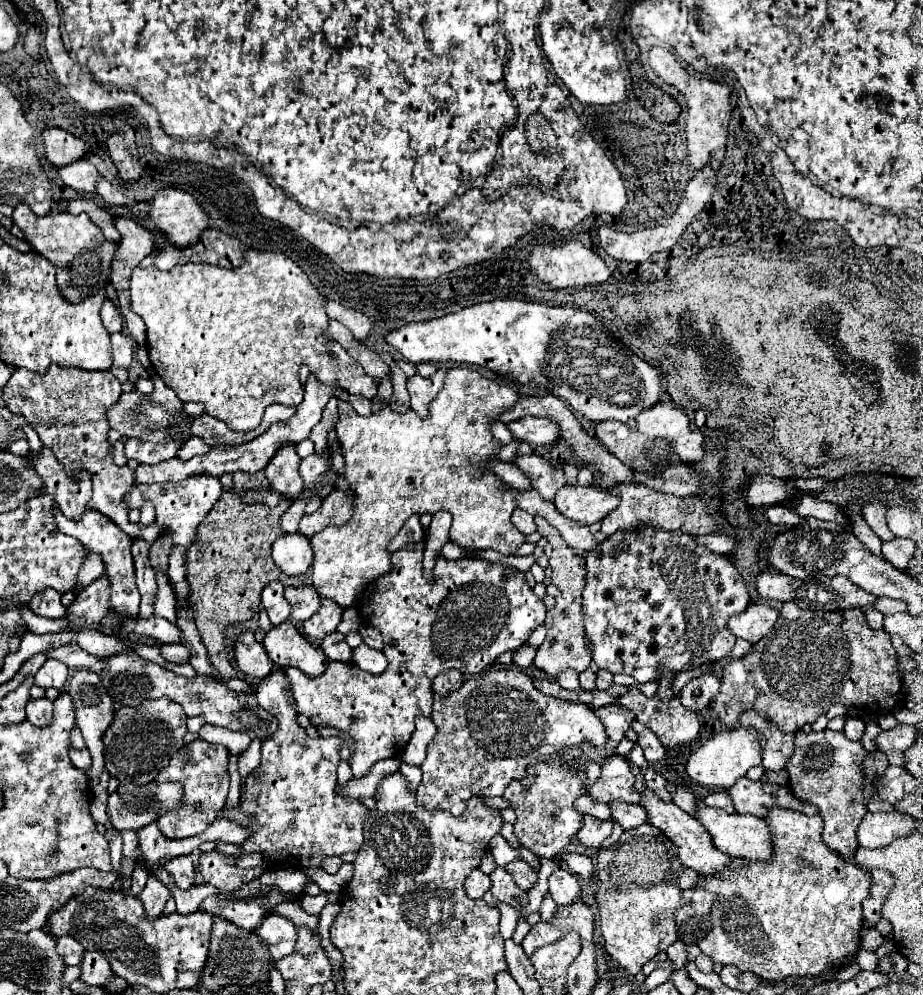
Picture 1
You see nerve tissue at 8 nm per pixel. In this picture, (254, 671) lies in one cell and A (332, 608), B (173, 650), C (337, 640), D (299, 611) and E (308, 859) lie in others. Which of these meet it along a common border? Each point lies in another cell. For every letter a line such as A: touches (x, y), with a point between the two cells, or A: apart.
A: apart
B: apart
C: apart
D: apart
E: touches (265, 677)

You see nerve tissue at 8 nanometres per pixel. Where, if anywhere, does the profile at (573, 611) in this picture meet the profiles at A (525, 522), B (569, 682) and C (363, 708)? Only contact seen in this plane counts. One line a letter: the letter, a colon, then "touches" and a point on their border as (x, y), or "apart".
A: touches (535, 523)
B: touches (566, 670)
C: touches (544, 618)

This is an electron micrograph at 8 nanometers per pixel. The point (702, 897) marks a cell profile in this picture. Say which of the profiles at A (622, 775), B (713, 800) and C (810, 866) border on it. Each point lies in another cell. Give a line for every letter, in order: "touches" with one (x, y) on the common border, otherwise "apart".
A: apart
B: apart
C: touches (709, 910)

